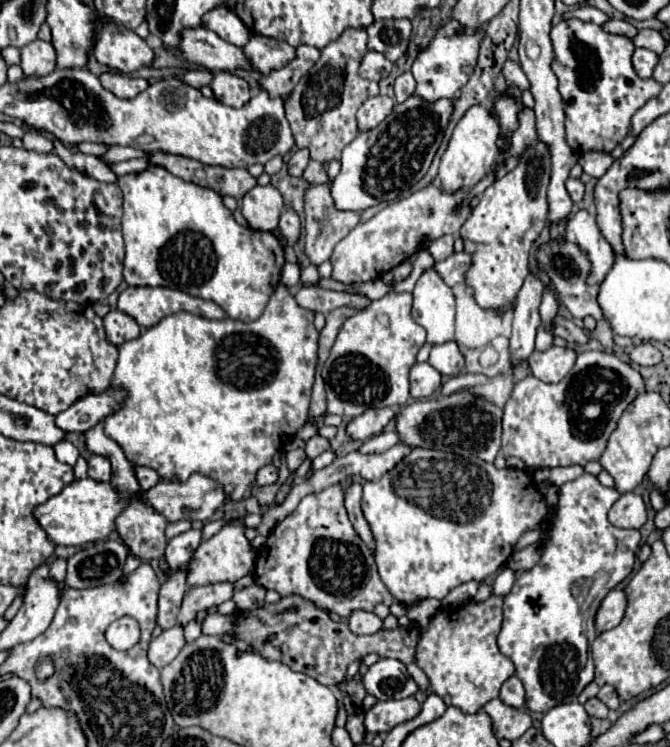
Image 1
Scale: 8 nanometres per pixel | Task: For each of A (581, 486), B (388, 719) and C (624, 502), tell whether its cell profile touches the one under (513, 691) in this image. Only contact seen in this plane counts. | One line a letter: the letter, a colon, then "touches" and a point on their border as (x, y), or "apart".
A: touches (523, 689)
B: apart
C: apart

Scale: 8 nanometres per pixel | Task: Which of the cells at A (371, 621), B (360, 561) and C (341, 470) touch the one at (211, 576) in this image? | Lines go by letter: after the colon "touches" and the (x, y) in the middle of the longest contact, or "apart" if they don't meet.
A: apart
B: touches (254, 561)
C: touches (245, 534)

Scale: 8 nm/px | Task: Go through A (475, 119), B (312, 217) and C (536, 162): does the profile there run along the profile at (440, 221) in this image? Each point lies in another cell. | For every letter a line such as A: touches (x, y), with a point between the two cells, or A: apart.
A: touches (447, 192)
B: touches (341, 239)
C: touches (463, 222)

